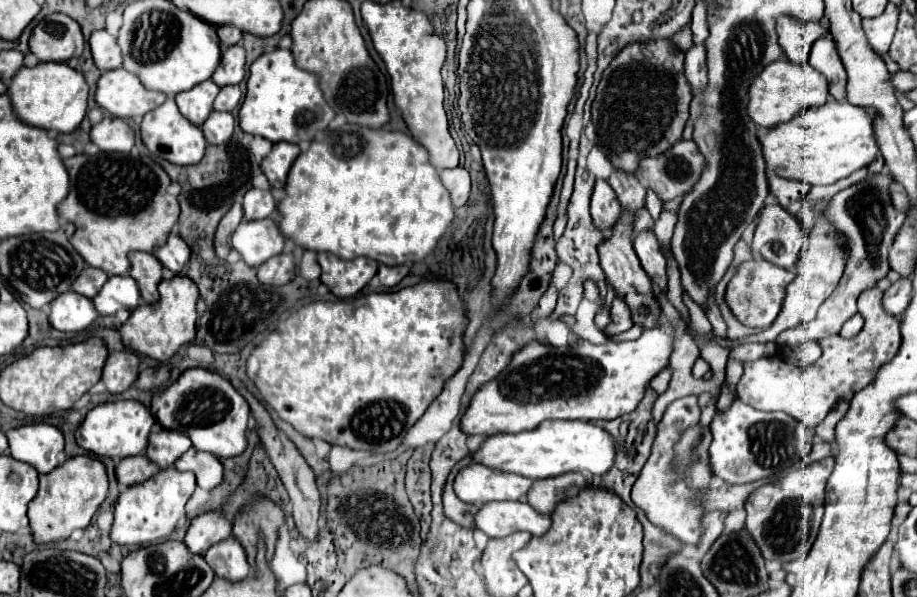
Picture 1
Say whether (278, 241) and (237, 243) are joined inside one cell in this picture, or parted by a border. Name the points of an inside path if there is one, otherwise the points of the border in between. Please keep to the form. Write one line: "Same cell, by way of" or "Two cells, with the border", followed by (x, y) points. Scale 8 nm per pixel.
Same cell, by way of (259, 240)

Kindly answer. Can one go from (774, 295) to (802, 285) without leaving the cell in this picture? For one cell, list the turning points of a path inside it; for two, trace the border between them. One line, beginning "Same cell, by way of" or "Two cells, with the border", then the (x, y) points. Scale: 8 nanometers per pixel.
Two cells, with the border (756, 331), (767, 329), (778, 318), (786, 298), (786, 289), (793, 281), (794, 270)

